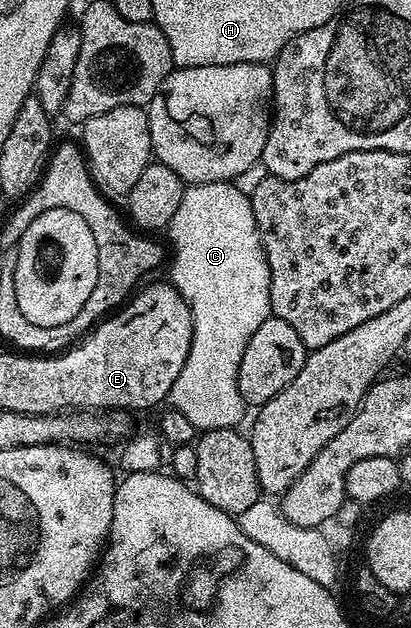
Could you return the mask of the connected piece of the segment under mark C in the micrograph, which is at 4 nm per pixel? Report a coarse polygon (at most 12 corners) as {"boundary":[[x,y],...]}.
{"boundary":[[188,184],[165,230],[193,339],[170,408],[234,429],[271,312],[250,196]]}

